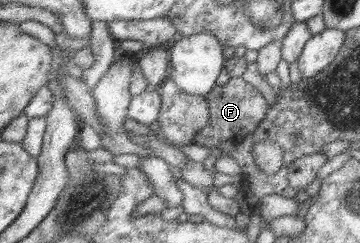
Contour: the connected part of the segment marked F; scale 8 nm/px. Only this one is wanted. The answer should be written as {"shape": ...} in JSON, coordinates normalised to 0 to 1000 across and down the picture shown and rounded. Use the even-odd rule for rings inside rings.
{"shape":[[[669,317],[639,321],[619,350],[597,350],[567,399],[578,428],[578,506],[556,539],[544,539],[533,588],[581,613],[622,580],[642,580],[647,593],[669,588],[683,556],[717,523],[717,506],[733,490],[747,440],[736,391],[678,337]]]}

